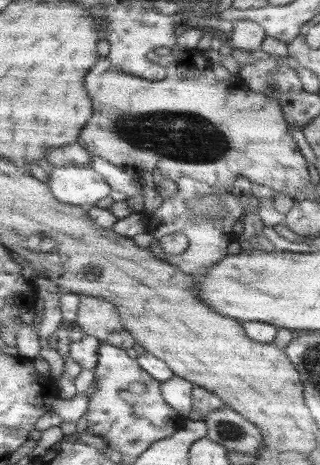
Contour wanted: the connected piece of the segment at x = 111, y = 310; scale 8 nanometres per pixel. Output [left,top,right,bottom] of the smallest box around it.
[77,296,137,352]

